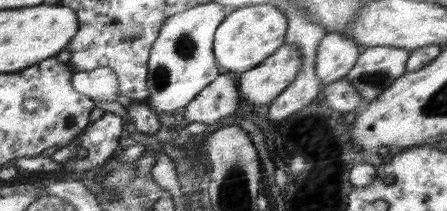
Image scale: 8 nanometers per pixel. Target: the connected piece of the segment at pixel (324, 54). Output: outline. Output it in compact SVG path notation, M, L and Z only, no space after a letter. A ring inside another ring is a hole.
M329 33L318 46L316 74L321 82L331 84L345 76L359 60L362 47L342 33Z

